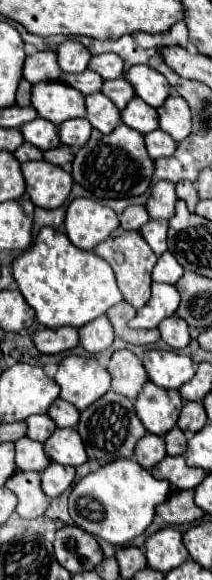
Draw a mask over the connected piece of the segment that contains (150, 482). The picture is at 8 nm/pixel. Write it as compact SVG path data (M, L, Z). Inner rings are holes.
M115 460L89 472L81 478L69 494L69 514L77 526L89 534L107 540L109 544L123 546L131 538L145 532L155 516L155 506L169 498L171 484L157 480L149 470L141 468L135 460Z

